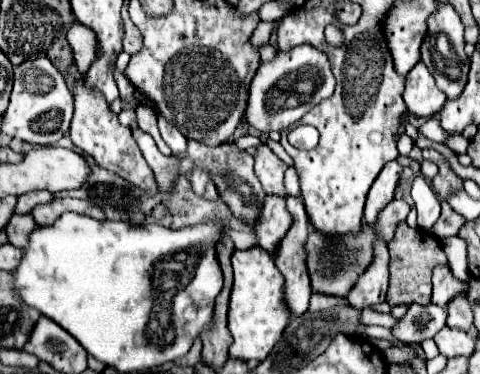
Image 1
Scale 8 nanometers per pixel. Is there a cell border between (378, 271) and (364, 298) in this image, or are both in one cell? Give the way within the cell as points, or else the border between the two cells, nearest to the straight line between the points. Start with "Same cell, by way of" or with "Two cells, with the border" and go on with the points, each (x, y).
Same cell, by way of (373, 294)

